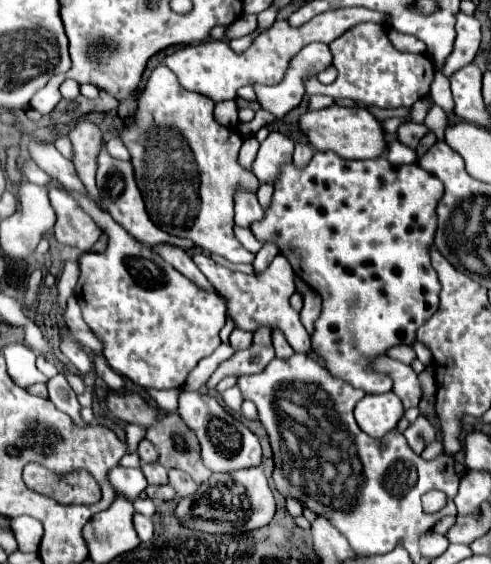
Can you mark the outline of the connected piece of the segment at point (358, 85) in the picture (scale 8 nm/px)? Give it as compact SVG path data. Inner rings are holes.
M360 23L350 27L338 39L330 43L330 51L334 55L334 67L338 69L338 77L332 85L322 85L316 77L306 81L306 95L330 95L334 99L352 99L362 101L366 105L374 105L380 109L396 109L396 107L412 107L418 99L424 99L430 93L430 83L434 79L434 63L424 54L403 53L398 51L384 25L378 23Z

